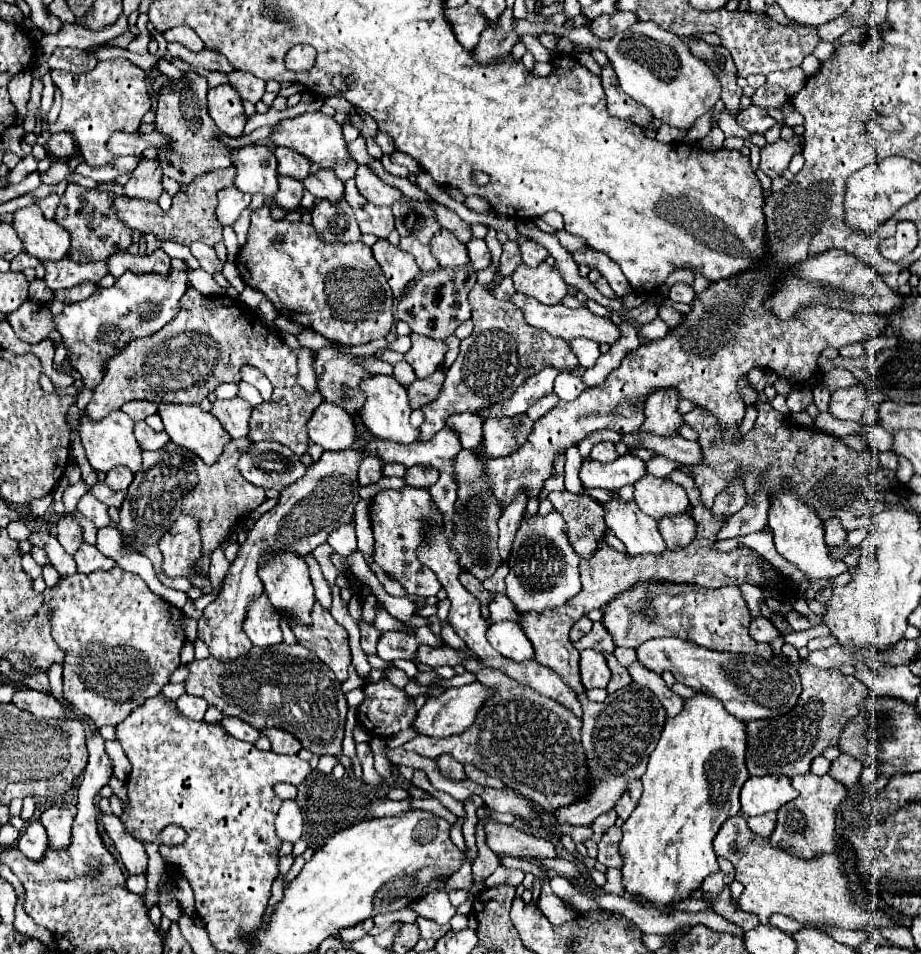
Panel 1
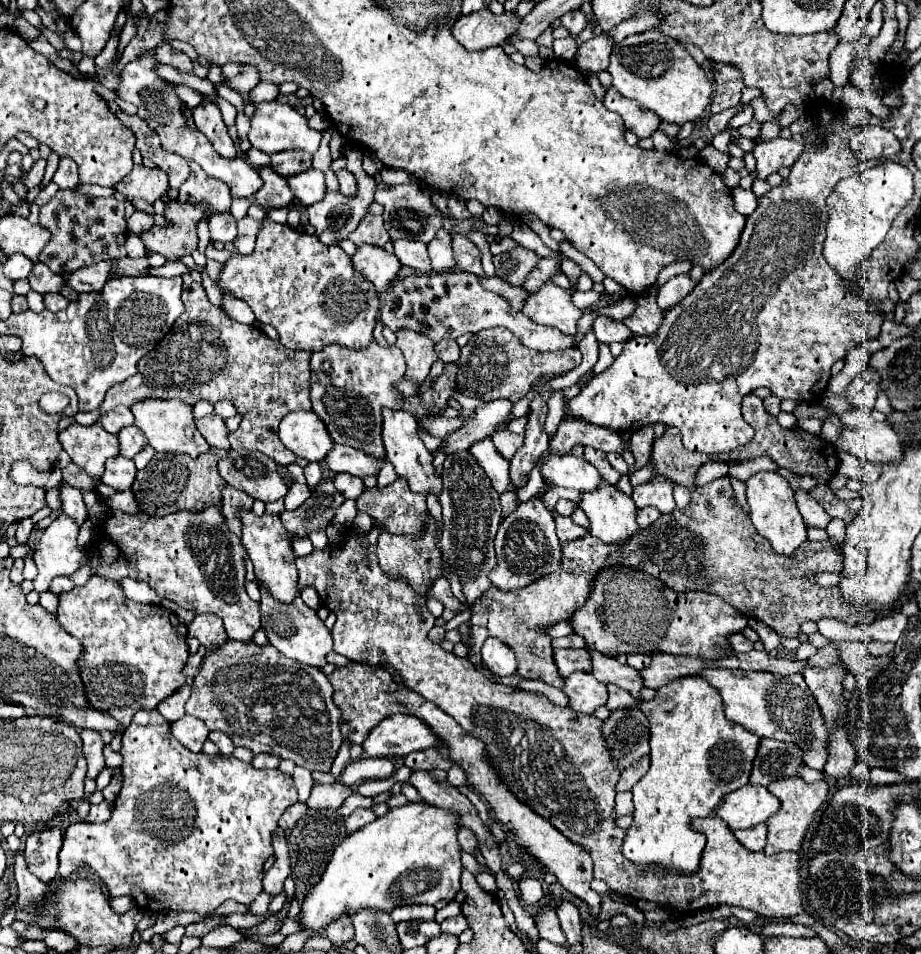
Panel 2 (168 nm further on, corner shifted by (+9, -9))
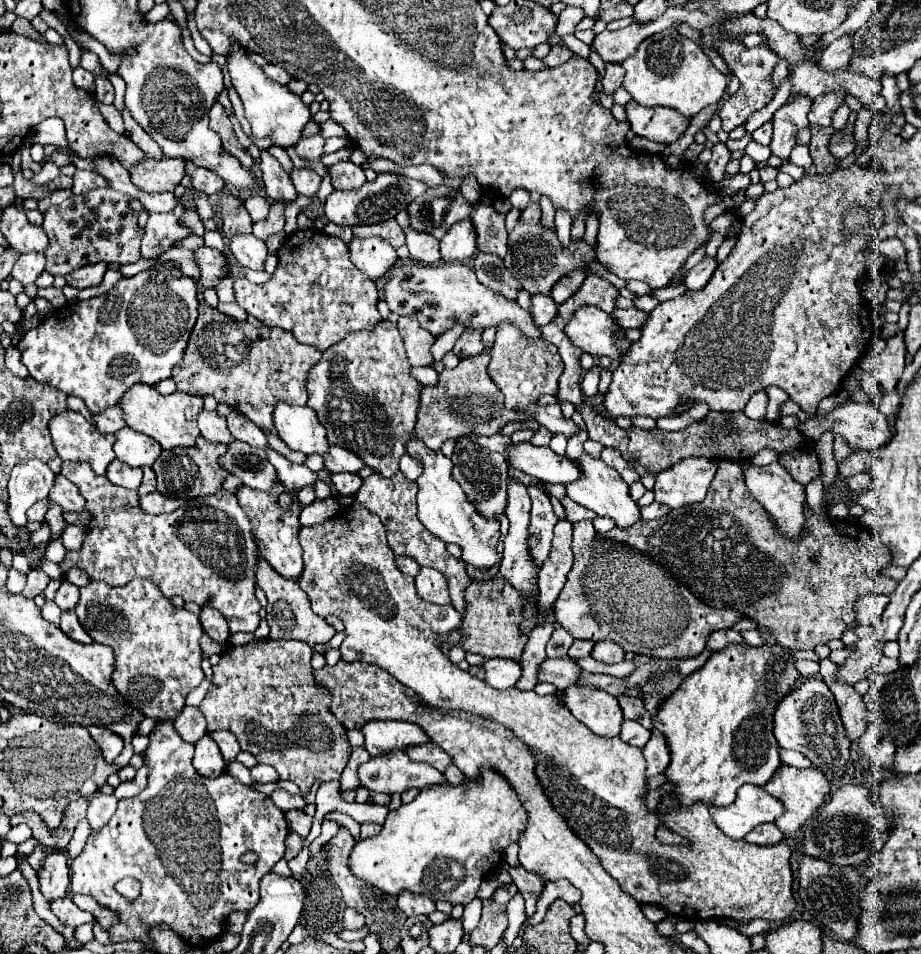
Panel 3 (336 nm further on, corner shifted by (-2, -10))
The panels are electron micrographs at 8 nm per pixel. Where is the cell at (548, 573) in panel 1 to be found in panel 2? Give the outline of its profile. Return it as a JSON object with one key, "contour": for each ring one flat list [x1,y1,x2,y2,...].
{"contour":[[531,498,513,510,507,518,503,518,499,532,495,536,495,552,497,552,497,564,489,572,489,580,495,588,513,592,519,590,533,580,551,574,561,568,561,548,559,538,555,534,555,522,553,514,545,508,543,500]]}

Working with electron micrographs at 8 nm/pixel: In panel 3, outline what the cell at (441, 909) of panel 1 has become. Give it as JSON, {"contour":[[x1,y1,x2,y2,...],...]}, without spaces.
{"contour":[[402,891,398,895,398,907,408,917,414,917,414,915,430,915,432,911,436,911,436,905,434,905,432,899,422,897,422,895,412,895,412,893,406,893,406,891]]}

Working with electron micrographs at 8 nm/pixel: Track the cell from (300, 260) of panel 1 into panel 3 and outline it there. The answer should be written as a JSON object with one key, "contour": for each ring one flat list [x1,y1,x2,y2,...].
{"contour":[[300,229,286,237,282,247,276,253,278,267,272,273,270,281,256,285,250,283,246,277,234,279,234,299,240,307,248,311,248,315,260,319,268,327,280,327,292,331,294,337,304,343,312,345,320,351,326,351,334,343,340,343,352,331,372,331,380,321,378,313,378,289,372,279,368,279,362,271,352,265,350,251,338,237,328,237,318,229]]}

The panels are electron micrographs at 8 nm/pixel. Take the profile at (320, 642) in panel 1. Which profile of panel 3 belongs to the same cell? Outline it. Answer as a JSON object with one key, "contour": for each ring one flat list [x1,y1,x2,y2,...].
{"contour":[[260,559,258,563,258,571,256,571,256,583,264,589,266,597,268,597,268,605,266,605,266,621,270,625,270,639,298,639,302,643,308,643,312,647,312,651,316,651,316,645,326,645,336,631,326,623,326,619,318,617,312,609,310,609,310,599,304,591,300,591,296,581,288,581,288,579,280,579,280,575,276,575,276,571,272,571,272,567,268,567,268,563,264,563,264,559]]}

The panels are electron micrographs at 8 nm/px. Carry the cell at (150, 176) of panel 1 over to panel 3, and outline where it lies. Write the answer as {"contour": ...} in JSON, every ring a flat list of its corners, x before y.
{"contour":[[146,157,146,161,132,171,130,179,132,183,146,191,146,193,172,193,176,185,184,177,184,159,180,157,164,157,164,159,152,159]]}

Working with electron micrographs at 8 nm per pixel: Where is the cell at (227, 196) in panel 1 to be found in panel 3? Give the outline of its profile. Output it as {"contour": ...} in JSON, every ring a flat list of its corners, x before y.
{"contour":[[238,233,230,239,230,251,234,253,236,261,242,265,242,267,250,267,254,271,262,271,264,267,264,261,268,257,268,249,266,249,266,243,256,239,254,235,244,235,244,233]]}

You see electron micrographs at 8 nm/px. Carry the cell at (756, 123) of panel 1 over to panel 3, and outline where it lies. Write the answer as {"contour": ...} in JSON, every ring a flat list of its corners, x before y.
{"contour":[[772,121,764,123,762,127,758,127,758,129,752,133,752,139,758,141,758,143,762,143,762,145,768,145,770,139,772,139]]}

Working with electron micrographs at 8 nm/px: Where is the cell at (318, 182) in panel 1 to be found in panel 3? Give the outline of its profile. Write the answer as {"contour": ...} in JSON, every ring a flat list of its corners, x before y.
{"contour":[[294,167,290,177,292,177,292,183,294,183,296,191,300,195,306,195,306,197,314,197,318,187,320,187,320,183,322,183,320,175,314,173,312,169,298,169,298,167]]}

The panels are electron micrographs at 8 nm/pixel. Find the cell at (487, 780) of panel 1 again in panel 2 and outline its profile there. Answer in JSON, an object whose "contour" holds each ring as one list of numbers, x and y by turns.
{"contour":[[453,764,453,766,449,768,449,772,447,772,447,782,449,782,451,786,467,786,467,784,469,784,467,778,465,778,465,772,461,772,461,768,459,768,457,764]]}

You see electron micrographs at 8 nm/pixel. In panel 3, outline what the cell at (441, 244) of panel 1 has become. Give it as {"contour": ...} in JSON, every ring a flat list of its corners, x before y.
{"contour":[[464,219,450,227,450,231,440,241,440,255,446,263,462,263,472,259,476,253,476,233,472,229,470,219]]}

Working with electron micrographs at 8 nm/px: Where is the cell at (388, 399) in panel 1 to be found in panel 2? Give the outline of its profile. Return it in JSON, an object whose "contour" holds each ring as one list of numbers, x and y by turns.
{"contour":[[383,410,383,444,387,450,387,460,395,464,395,470,401,478,407,480,409,488,417,494,441,494,441,476,435,472,433,454,425,448,417,434,417,420,405,410]]}

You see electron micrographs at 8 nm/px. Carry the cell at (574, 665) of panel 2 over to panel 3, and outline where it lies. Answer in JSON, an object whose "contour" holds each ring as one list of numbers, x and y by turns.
{"contour":[[558,657,558,659,546,659,540,667,538,681,546,681,556,685,560,691,576,685,582,675,582,667,572,657]]}

